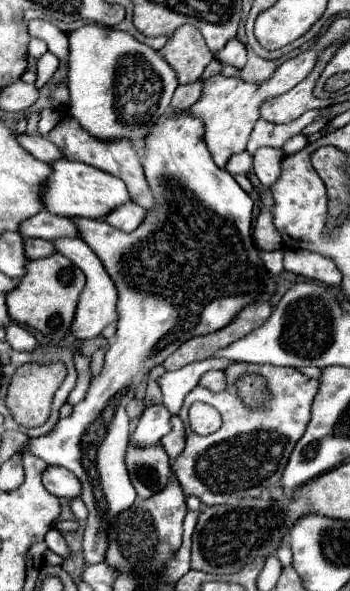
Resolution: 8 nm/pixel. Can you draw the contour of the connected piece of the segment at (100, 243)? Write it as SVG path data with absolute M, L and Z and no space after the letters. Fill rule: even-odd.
M172 111L172 113L164 115L164 117L150 129L150 135L146 137L144 163L142 163L142 167L144 167L144 175L146 175L146 181L148 181L148 185L150 185L150 191L152 191L152 195L154 195L154 207L146 213L146 221L142 221L142 225L140 225L136 231L124 233L124 231L120 231L120 229L110 227L110 225L104 223L104 221L94 221L94 219L90 221L90 219L86 219L86 217L74 217L74 219L72 219L74 225L78 225L78 233L82 233L82 241L86 241L88 247L98 255L98 259L102 259L104 269L108 271L108 275L112 277L112 281L114 281L114 285L116 285L116 289L118 289L116 341L110 343L110 347L108 347L108 351L106 351L104 367L102 367L100 375L96 375L96 377L92 379L92 383L90 383L90 387L88 387L88 393L86 393L86 397L84 397L84 401L80 401L78 405L74 405L72 415L66 417L66 419L60 419L60 421L56 423L56 427L54 427L50 433L46 433L46 435L42 435L42 437L36 437L36 439L30 439L28 445L26 445L26 449L28 449L32 455L44 459L48 465L62 465L62 467L66 467L68 471L72 471L72 473L82 481L82 493L84 493L84 495L82 495L82 501L86 503L86 507L88 507L88 511L90 511L88 521L86 521L84 541L82 541L84 557L86 557L88 565L96 565L96 563L104 561L104 553L106 553L106 545L108 545L108 541L106 541L106 527L108 527L108 523L110 523L120 511L132 507L134 501L136 501L136 491L134 491L134 487L132 487L132 483L130 483L130 477L128 477L128 471L126 471L126 465L124 465L124 455L126 455L126 447L128 447L128 439L130 439L130 433L128 433L128 421L130 421L130 419L128 419L128 415L126 415L124 409L126 409L128 401L136 397L138 385L144 383L144 381L148 379L148 373L150 373L152 367L162 365L162 363L166 361L166 357L172 355L184 341L188 341L188 339L192 339L192 337L196 337L196 335L206 335L206 333L212 333L212 331L222 329L224 325L228 325L228 323L236 317L236 313L238 313L244 305L248 305L250 301L268 301L268 299L274 295L274 291L276 291L276 281L274 281L272 275L264 269L264 265L262 265L262 261L260 261L260 257L258 257L258 249L254 247L252 237L250 237L252 207L254 207L250 195L246 195L246 193L242 191L242 187L234 181L234 177L232 177L228 171L216 167L216 163L212 161L212 157L210 157L210 153L208 153L208 149L206 149L206 143L204 143L204 139L202 139L202 135L204 135L204 125L202 125L202 121L198 121L196 117L190 117L190 115L186 115L186 117L184 117L184 115L182 115L182 117L176 117L176 113L182 113L182 111Z

